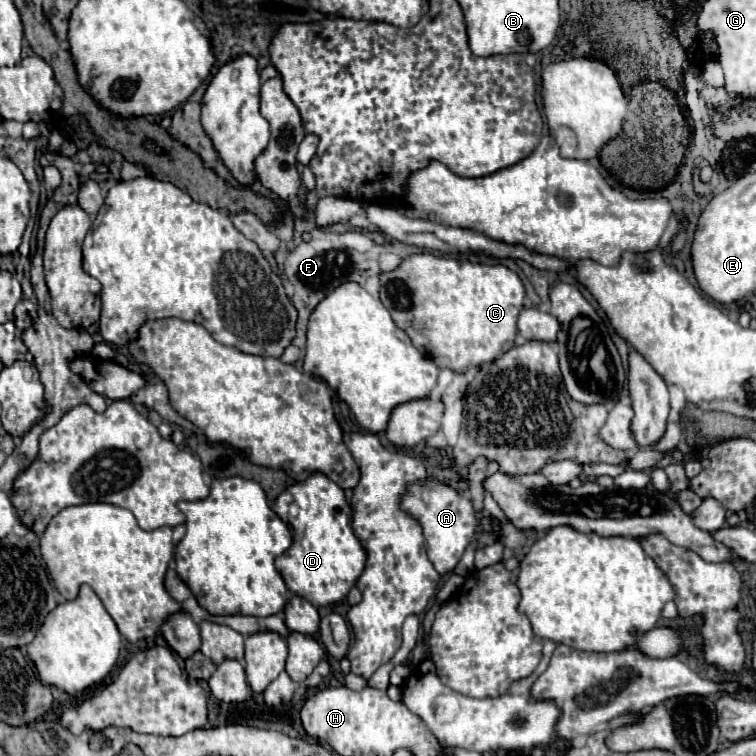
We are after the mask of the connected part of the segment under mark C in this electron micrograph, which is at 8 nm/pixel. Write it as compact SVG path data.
M412 254L404 258L396 270L380 274L380 302L392 314L396 326L410 336L416 350L432 358L440 368L450 368L454 372L466 372L468 366L494 362L514 346L516 332L526 340L556 340L556 334L560 330L556 318L538 308L522 308L524 294L526 292L518 274L502 264L472 264L468 260L462 262L456 258L442 258L434 254Z

